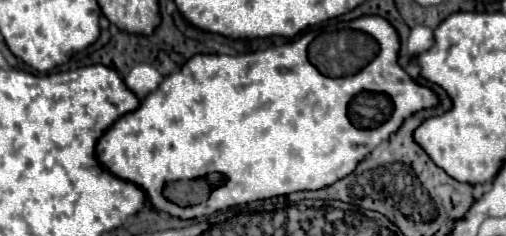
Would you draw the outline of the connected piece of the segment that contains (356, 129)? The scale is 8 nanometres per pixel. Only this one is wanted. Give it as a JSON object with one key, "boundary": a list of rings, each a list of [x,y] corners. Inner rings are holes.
{"boundary":[[[362,16],[337,24],[337,29],[343,27],[370,32],[380,46],[376,58],[354,76],[336,80],[322,78],[322,74],[308,62],[307,33],[296,40],[270,46],[254,54],[198,54],[190,58],[180,72],[166,76],[160,88],[148,94],[134,112],[122,116],[106,130],[96,144],[98,162],[104,164],[110,174],[142,188],[156,212],[166,212],[182,220],[208,216],[230,206],[268,200],[290,192],[320,190],[338,182],[354,172],[354,168],[366,154],[372,152],[372,148],[394,134],[404,118],[422,108],[436,106],[436,96],[432,90],[412,82],[412,78],[398,66],[396,58],[400,42],[388,20],[380,16]],[[210,172],[222,172],[226,180],[214,188],[214,192],[210,192],[204,204],[180,208],[176,204],[168,204],[162,196],[166,182],[182,178],[196,180],[198,176],[208,176]]]}

